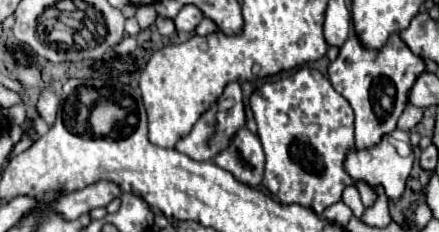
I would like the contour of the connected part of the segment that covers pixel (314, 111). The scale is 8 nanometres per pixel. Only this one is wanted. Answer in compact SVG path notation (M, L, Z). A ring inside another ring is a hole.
M301 67L281 81L263 83L251 95L251 109L267 161L263 185L281 203L301 203L321 215L329 205L341 201L345 187L355 185L363 205L373 205L377 198L375 191L366 183L349 177L343 167L347 153L355 145L353 109L317 69Z

